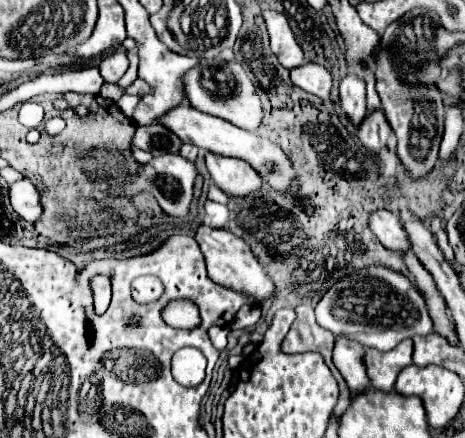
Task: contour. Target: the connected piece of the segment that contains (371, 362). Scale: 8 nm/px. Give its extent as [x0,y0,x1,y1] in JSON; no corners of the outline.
[365,340,413,392]

